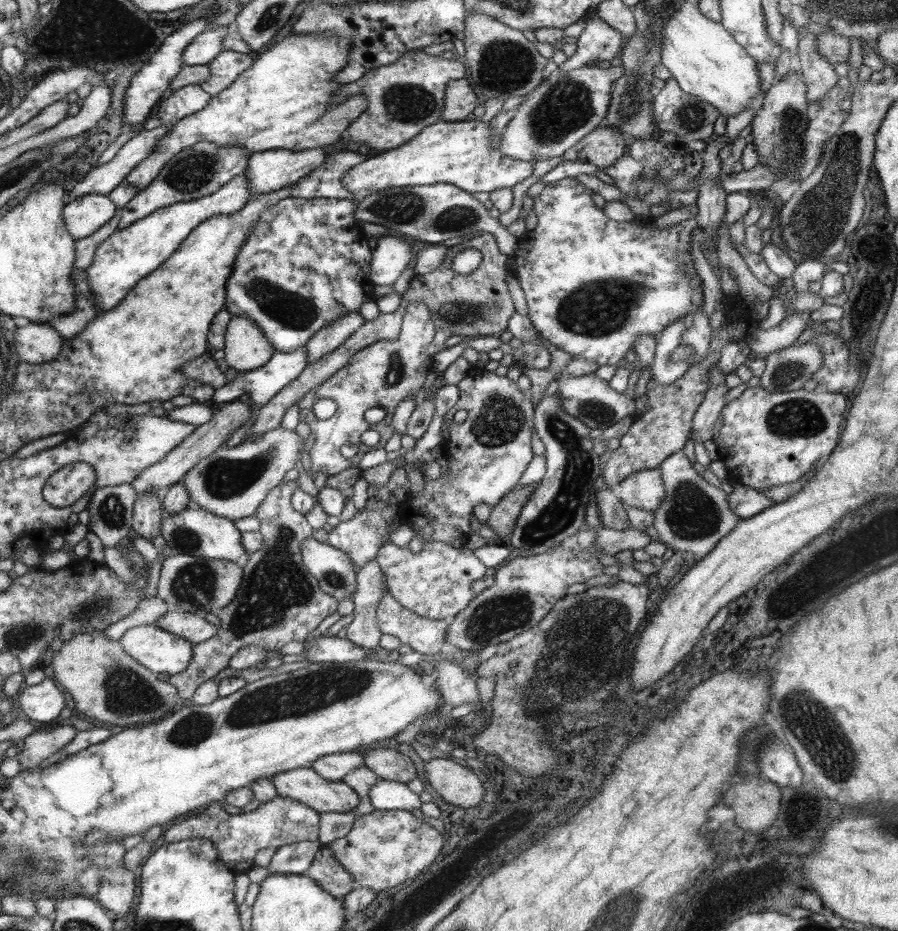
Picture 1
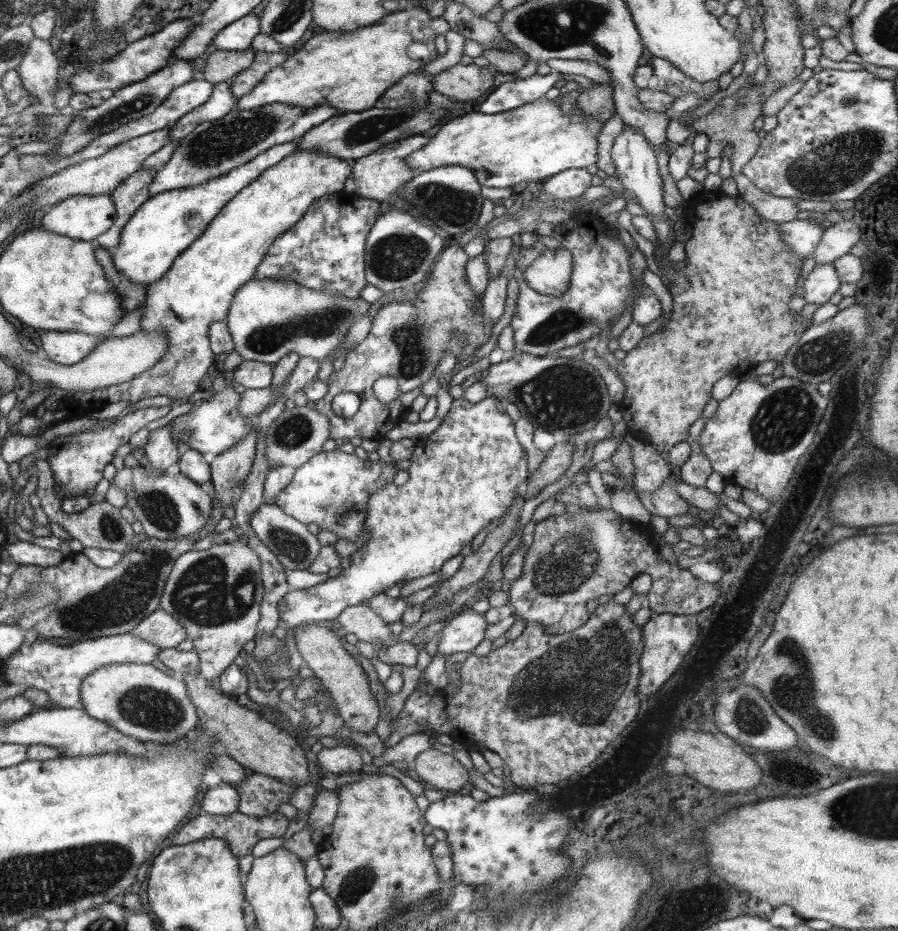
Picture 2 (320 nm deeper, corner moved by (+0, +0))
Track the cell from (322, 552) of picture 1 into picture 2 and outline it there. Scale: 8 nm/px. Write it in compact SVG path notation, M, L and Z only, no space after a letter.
M264 503L249 520L252 532L276 555L277 561L290 570L307 570L323 547L307 524L286 514L276 503Z

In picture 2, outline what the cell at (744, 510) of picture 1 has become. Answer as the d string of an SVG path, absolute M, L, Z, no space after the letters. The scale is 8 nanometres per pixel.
M673 473L654 492L640 493L640 502L652 515L665 516L666 518L683 515L690 510L690 504L684 500L675 489L678 475Z

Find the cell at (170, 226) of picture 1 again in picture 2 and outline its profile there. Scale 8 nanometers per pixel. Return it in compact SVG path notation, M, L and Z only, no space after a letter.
M299 141L273 146L250 162L230 170L214 181L188 189L170 190L146 200L121 229L119 246L112 250L115 268L125 274L130 281L138 284L149 285L164 278L180 254L199 241L210 221L214 220L222 208L238 192L247 189L252 182L255 182L265 170L271 169L272 166L278 165L280 161L294 154L299 149Z

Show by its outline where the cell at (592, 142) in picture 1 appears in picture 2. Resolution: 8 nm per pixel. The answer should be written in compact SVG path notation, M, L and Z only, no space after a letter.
M596 83L589 89L581 88L575 93L578 108L606 122L616 113L613 103L613 87L608 83Z

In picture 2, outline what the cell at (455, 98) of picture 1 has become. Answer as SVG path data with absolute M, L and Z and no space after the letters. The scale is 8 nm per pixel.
M457 63L434 75L431 82L436 92L470 106L491 88L495 75L495 70L490 66Z

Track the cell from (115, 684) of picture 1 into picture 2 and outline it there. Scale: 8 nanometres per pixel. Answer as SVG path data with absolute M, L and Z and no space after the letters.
M108 664L92 673L83 681L82 685L83 709L92 718L106 722L124 735L142 742L156 742L152 746L161 747L180 741L190 730L198 729L199 715L195 704L189 696L187 683L181 678L171 677L158 670L152 664Z

